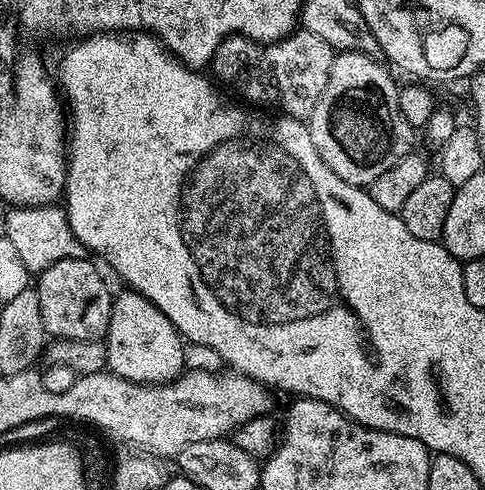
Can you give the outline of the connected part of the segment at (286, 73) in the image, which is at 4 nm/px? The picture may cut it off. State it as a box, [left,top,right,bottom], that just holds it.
[210,28,414,188]

